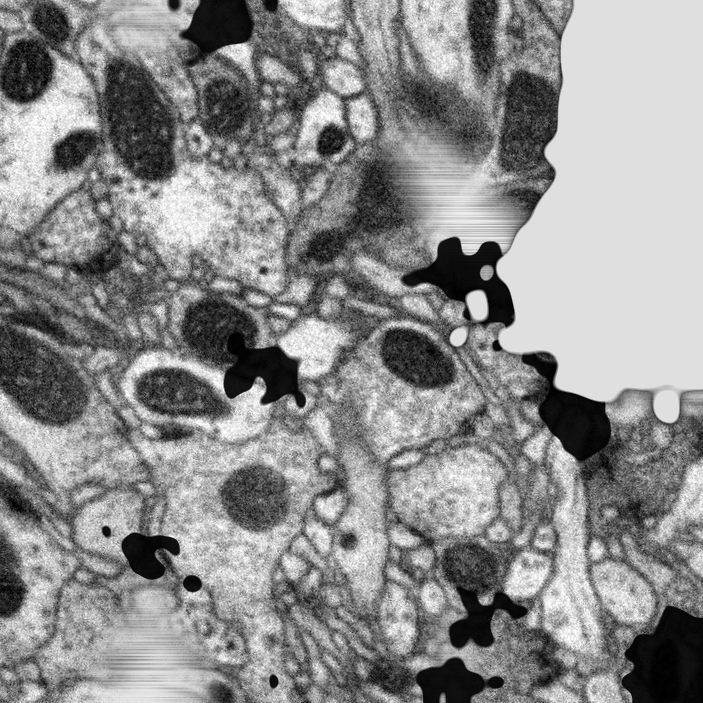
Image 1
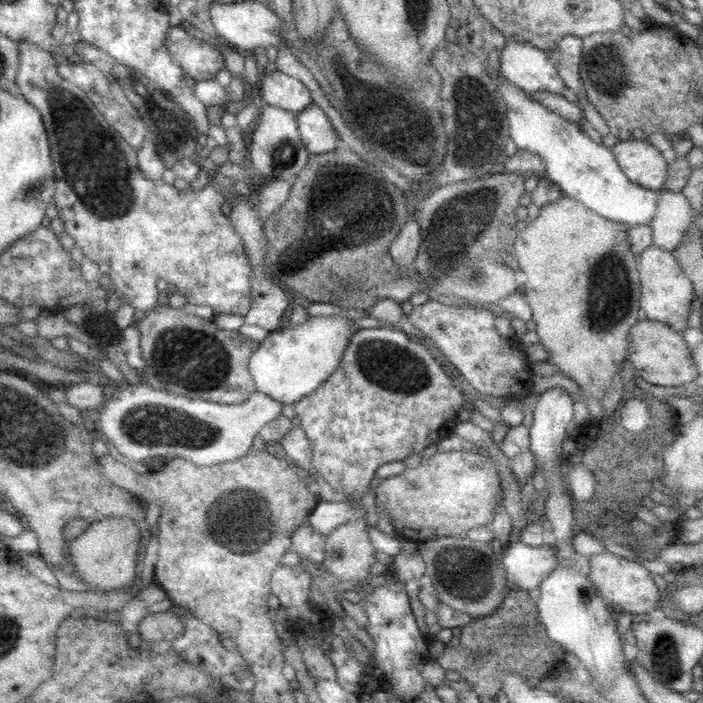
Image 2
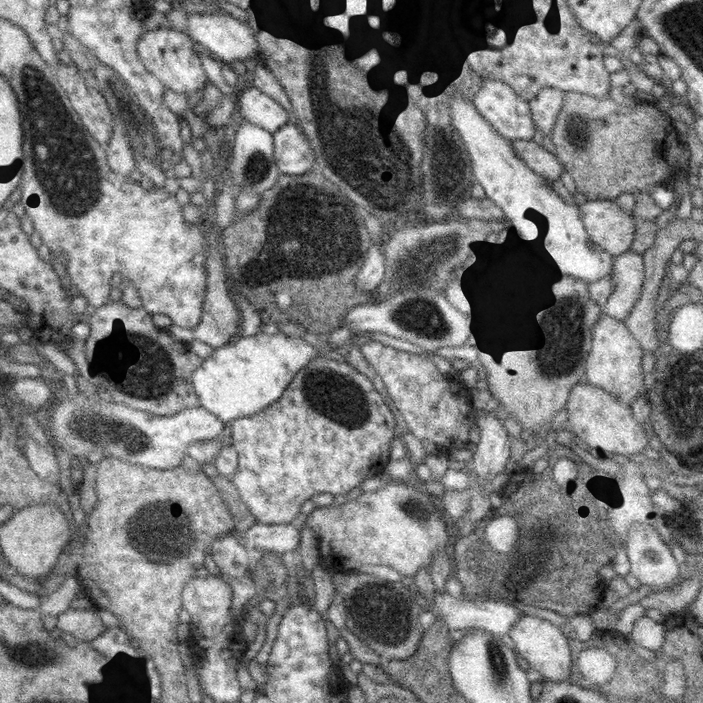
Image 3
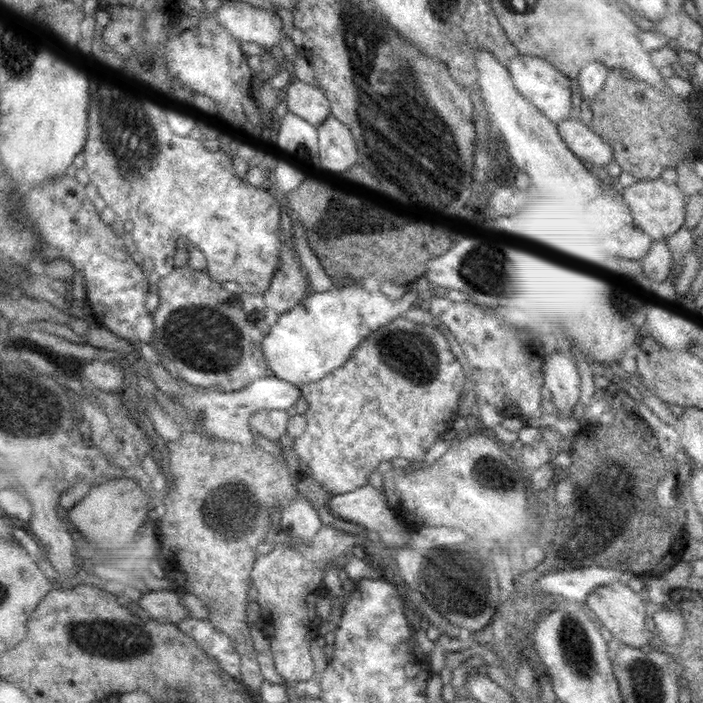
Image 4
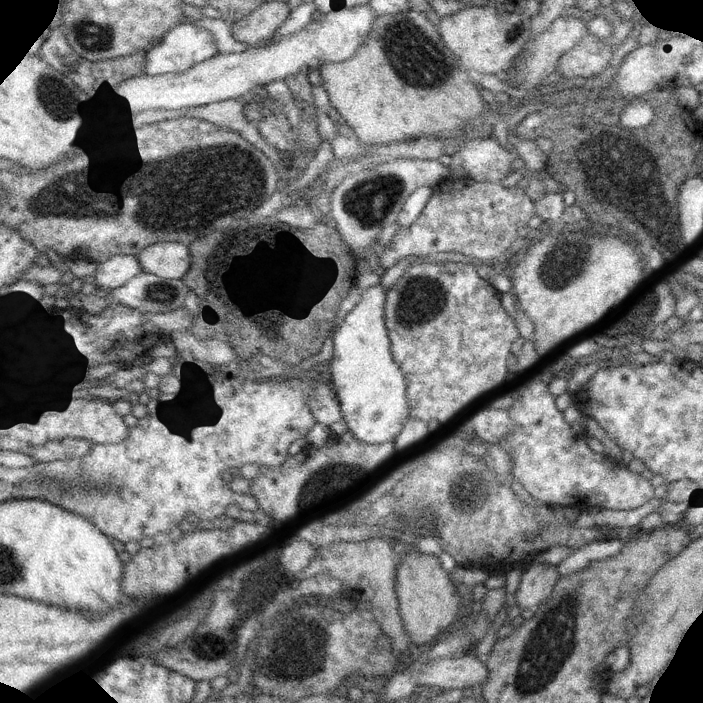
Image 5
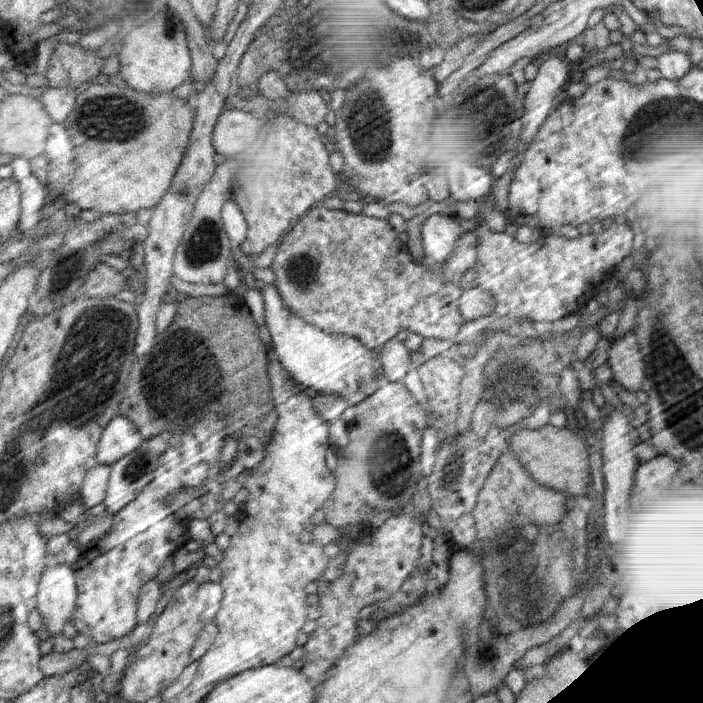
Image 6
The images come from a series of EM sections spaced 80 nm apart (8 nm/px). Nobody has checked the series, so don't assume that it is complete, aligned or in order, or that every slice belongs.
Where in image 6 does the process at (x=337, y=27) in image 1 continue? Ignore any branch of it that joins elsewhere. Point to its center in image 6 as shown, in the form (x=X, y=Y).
(x=57, y=596)

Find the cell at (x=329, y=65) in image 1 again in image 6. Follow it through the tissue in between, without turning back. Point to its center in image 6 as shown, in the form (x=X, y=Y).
(x=95, y=485)

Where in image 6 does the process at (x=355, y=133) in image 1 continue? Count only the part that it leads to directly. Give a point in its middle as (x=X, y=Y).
(x=120, y=439)

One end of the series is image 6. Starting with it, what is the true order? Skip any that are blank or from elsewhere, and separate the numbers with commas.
6, 5, 4, 3, 2, 1

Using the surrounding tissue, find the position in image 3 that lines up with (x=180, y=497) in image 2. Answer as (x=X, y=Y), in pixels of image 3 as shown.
(x=106, y=499)

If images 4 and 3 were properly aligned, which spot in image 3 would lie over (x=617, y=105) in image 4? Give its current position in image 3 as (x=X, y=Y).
(x=574, y=126)

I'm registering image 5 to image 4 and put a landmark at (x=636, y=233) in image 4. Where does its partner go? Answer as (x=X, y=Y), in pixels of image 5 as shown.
(x=357, y=13)

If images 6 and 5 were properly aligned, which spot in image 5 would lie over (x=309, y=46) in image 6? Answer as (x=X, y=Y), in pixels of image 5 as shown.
(x=595, y=156)

